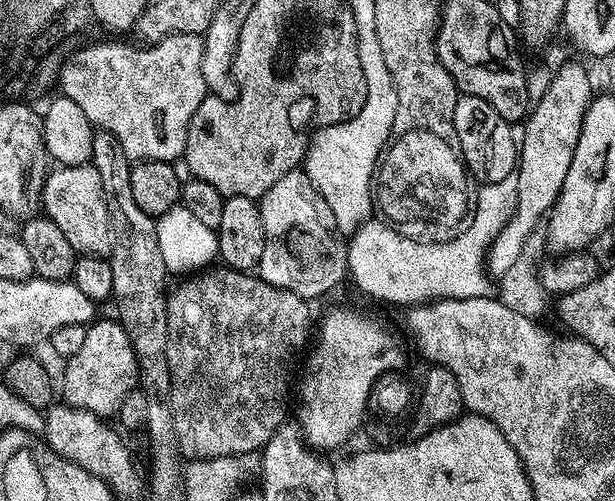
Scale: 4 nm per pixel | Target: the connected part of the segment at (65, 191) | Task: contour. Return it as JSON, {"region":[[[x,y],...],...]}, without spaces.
{"region":[[[59,166],[46,175],[42,183],[42,209],[46,217],[52,218],[65,232],[65,240],[74,248],[76,255],[110,255],[111,252],[111,217],[97,168],[85,166]]]}

